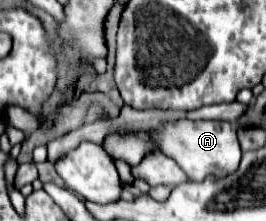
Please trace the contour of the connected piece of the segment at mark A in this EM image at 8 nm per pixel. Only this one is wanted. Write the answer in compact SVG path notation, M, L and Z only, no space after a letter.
M178 120L174 124L164 124L158 130L156 142L160 144L160 150L176 160L176 164L192 178L194 182L202 182L208 176L228 176L230 172L238 170L238 160L242 158L242 150L238 144L238 138L234 134L234 128L230 122L218 122L218 120Z

